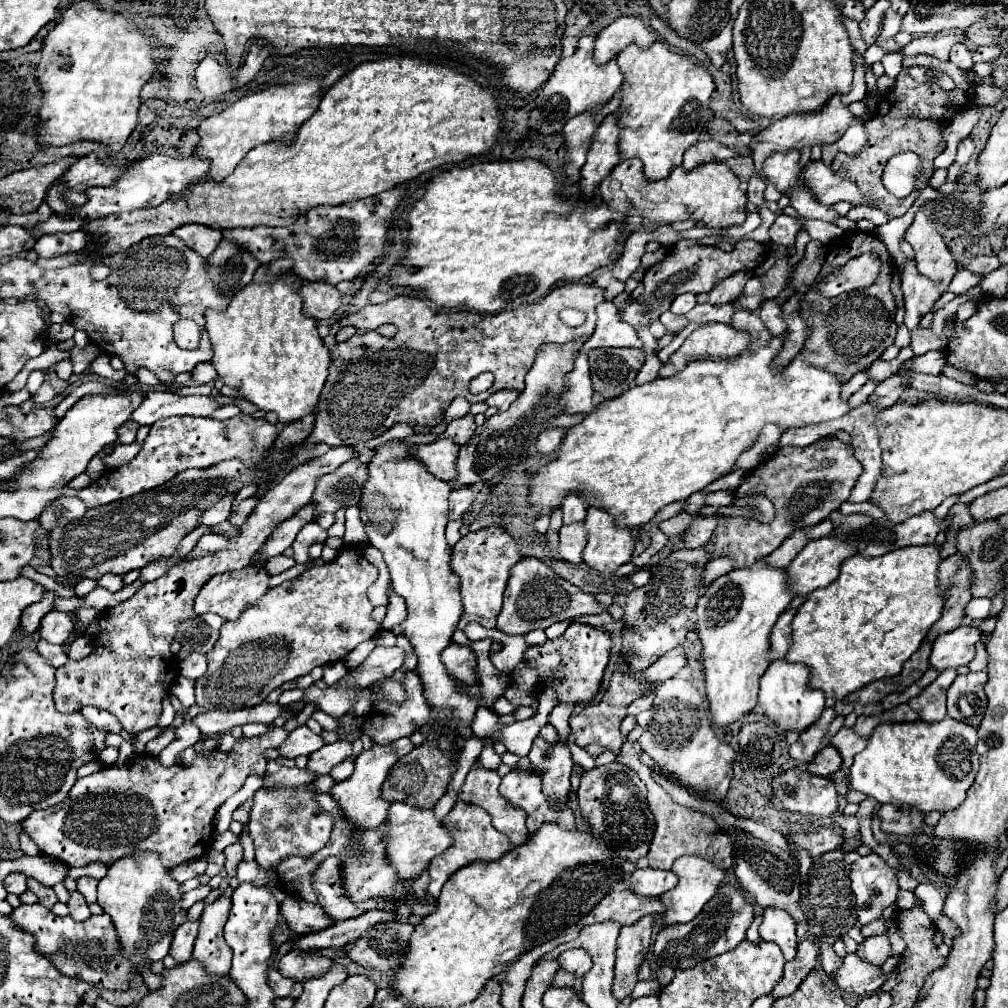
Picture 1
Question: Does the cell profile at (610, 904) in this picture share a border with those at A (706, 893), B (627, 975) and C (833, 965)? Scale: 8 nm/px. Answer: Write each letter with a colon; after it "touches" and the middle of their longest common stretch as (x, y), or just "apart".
A: touches (663, 904)
B: touches (636, 920)
C: apart

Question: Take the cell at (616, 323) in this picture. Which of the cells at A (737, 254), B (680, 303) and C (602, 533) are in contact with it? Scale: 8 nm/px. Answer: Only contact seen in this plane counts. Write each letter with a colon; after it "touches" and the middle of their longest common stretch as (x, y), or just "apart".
A: touches (626, 321)
B: apart
C: apart

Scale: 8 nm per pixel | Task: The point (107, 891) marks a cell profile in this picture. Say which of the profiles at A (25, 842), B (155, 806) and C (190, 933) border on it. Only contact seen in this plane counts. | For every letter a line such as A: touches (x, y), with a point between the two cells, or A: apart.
A: apart
B: touches (143, 850)
C: touches (174, 934)

